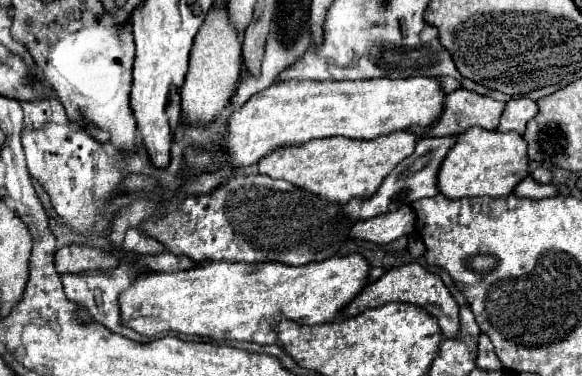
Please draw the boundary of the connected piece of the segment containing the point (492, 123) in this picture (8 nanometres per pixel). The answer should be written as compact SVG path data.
M458 89L446 95L446 117L442 117L442 121L438 121L438 125L434 125L430 133L416 133L416 135L446 137L446 135L464 133L470 127L496 129L504 109L506 107L502 101L496 101L486 95L478 95L474 91Z

